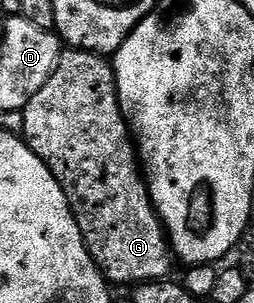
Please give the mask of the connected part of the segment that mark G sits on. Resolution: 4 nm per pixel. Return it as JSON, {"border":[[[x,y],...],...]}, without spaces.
{"border":[[[64,51],[49,82],[45,82],[45,86],[41,86],[37,94],[33,94],[30,102],[23,107],[22,113],[22,139],[57,178],[71,203],[71,212],[79,223],[89,254],[108,281],[112,285],[134,286],[145,280],[170,277],[173,253],[167,239],[167,230],[155,211],[151,194],[137,163],[133,137],[119,105],[119,91],[115,85],[112,61],[97,52]]]}

